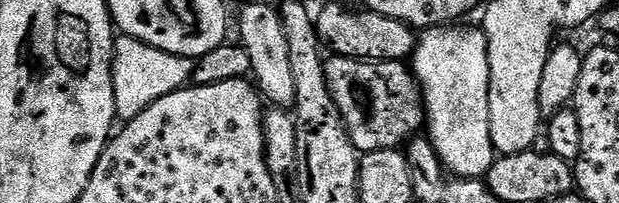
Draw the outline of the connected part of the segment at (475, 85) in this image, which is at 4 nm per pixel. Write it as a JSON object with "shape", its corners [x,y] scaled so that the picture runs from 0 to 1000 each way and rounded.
{"shape":[[[711,123],[675,167],[667,355],[683,443],[687,655],[724,857],[742,882],[780,882],[803,788],[790,626],[790,291],[779,138]]]}

